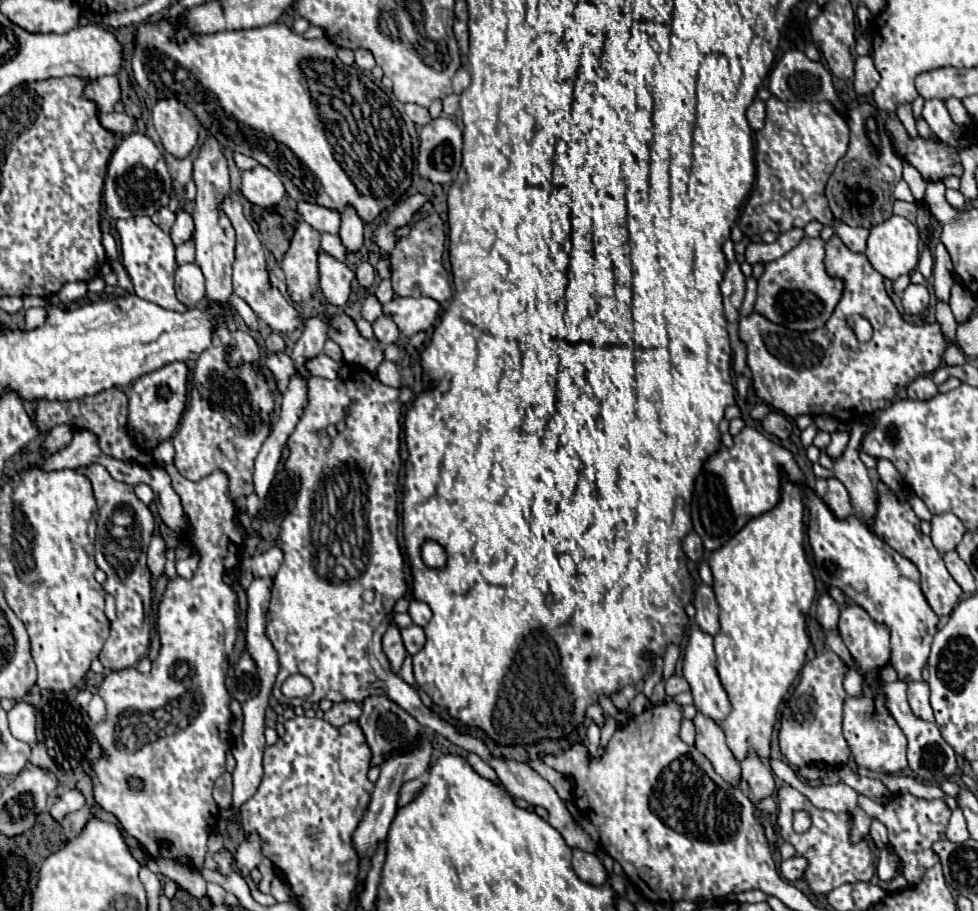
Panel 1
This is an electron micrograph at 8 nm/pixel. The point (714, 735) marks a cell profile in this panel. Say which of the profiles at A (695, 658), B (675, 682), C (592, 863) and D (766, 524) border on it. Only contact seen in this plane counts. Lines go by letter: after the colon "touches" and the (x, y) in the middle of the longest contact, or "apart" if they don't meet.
A: touches (709, 717)
B: apart
C: apart
D: touches (727, 745)

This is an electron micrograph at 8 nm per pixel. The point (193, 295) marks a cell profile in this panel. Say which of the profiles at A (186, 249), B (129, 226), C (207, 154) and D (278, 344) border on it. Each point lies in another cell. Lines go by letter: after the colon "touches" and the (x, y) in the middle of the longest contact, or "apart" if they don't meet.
A: touches (185, 262)
B: touches (174, 288)
C: touches (203, 277)
D: apart

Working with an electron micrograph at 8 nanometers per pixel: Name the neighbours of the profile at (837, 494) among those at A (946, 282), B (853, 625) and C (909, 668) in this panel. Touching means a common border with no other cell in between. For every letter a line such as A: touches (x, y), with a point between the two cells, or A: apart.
A: apart
B: apart
C: touches (829, 507)

